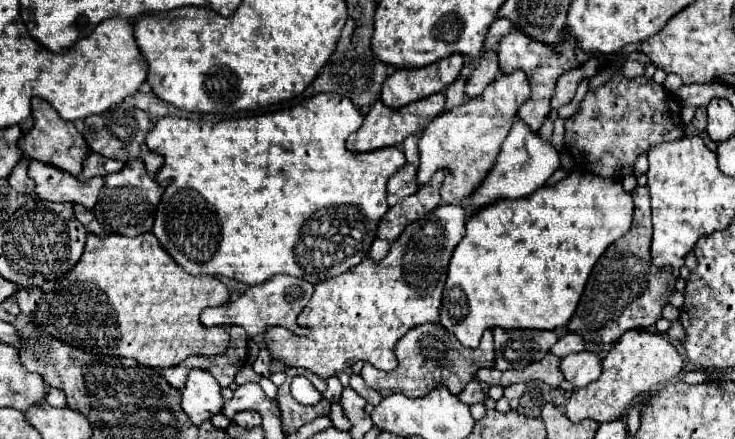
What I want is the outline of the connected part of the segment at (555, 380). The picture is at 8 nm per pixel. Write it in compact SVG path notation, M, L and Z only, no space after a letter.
M548 353L544 359L532 363L532 377L522 373L522 381L524 379L540 379L552 387L558 387L564 381L564 373L560 371L560 359L552 353Z

